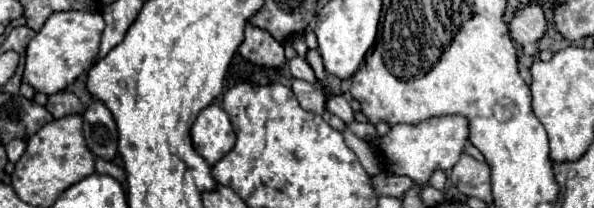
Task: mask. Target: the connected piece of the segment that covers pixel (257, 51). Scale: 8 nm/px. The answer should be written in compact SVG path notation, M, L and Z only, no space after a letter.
M252 24L246 26L246 36L238 46L238 54L252 64L266 68L282 68L286 64L284 44L274 40L270 32L264 32L262 28L256 28Z

